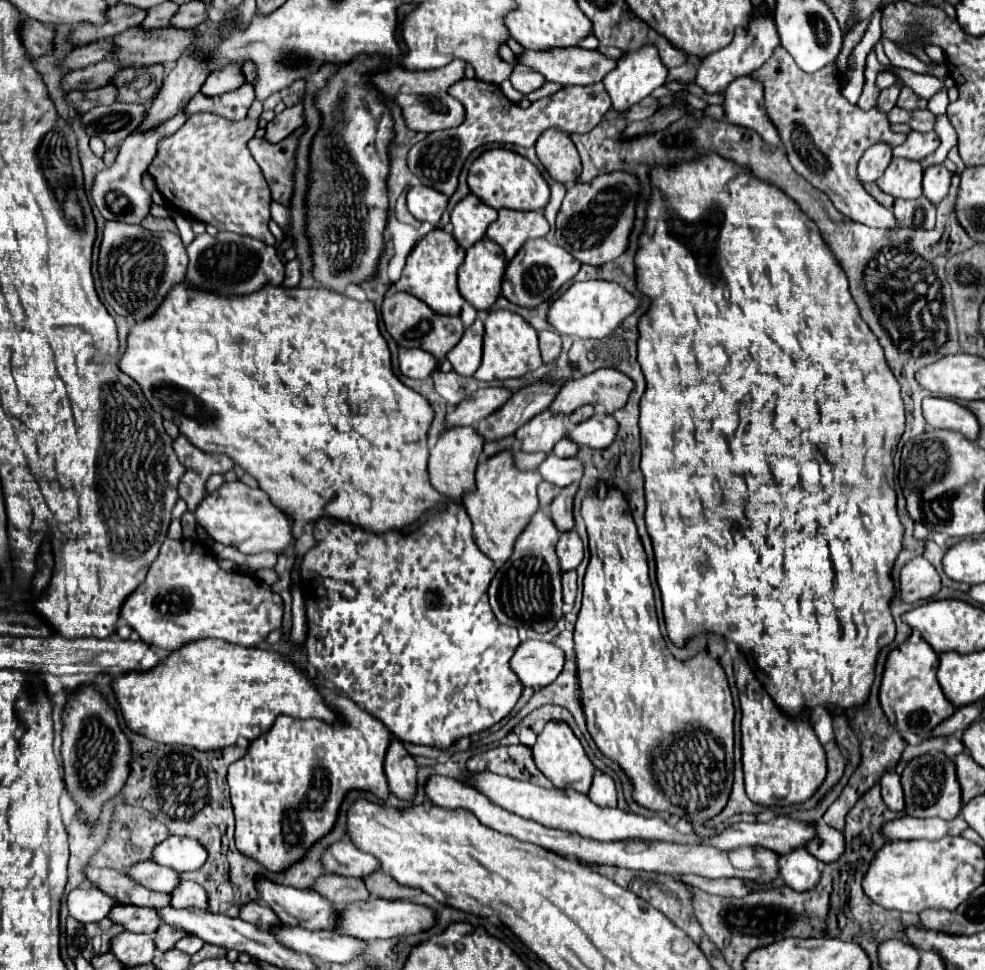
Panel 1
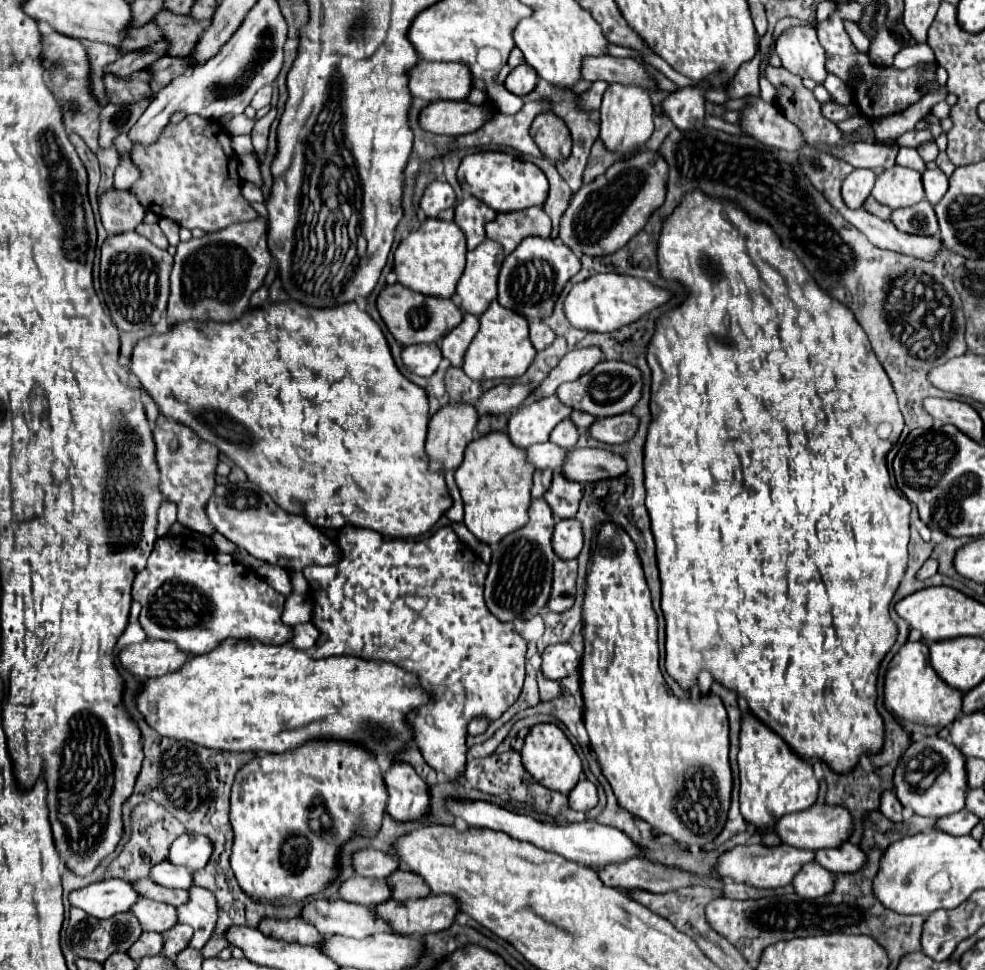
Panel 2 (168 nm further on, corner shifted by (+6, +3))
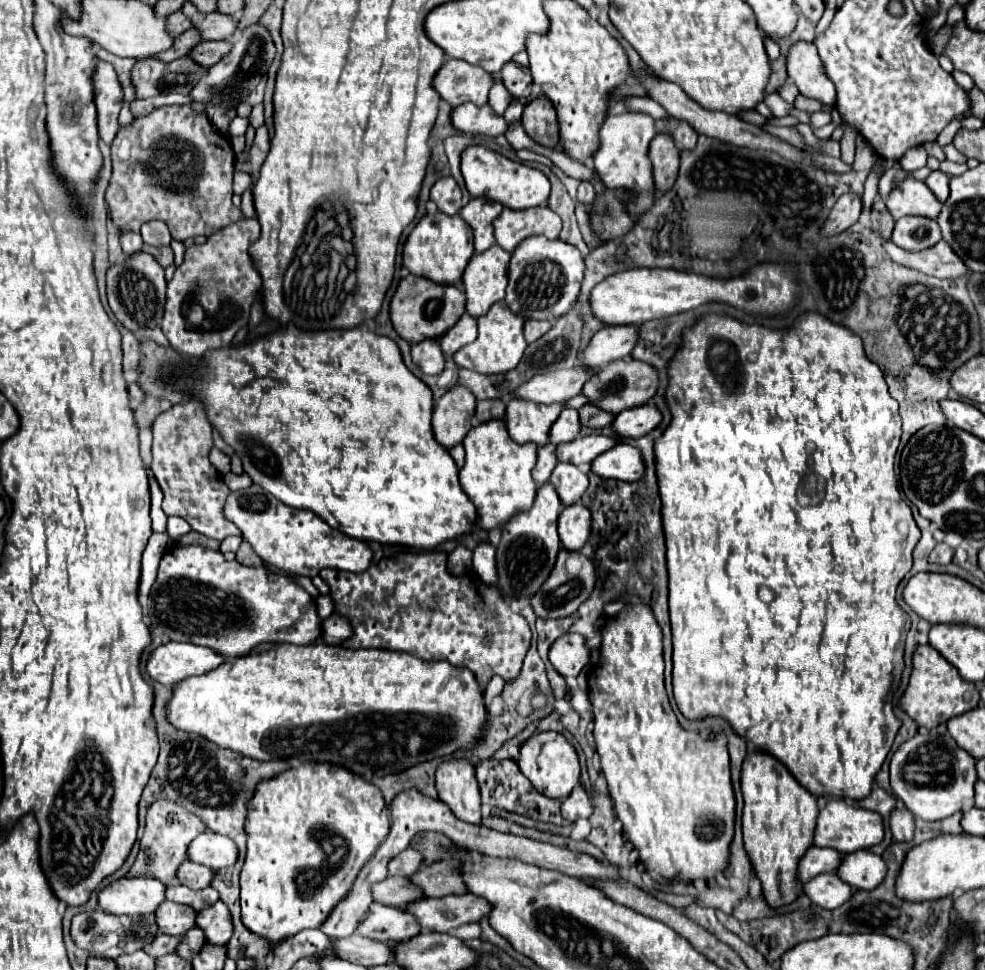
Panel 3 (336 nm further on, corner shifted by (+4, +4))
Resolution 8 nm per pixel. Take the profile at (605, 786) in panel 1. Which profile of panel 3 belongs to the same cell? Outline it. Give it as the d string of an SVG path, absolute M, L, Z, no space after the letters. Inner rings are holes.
M578 785L568 797L566 797L566 801L562 803L562 817L564 819L568 819L568 821L576 821L576 819L580 819L580 817L590 817L592 815L592 801L590 801L590 797L588 797L588 793L584 791L584 787L582 785Z

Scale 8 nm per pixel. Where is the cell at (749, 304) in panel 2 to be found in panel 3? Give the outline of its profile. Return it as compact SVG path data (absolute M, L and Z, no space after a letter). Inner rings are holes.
M818 313L802 315L788 333L766 329L762 325L744 325L730 317L708 315L694 329L684 331L684 343L670 361L668 377L666 401L672 413L672 423L664 435L656 439L654 453L668 547L666 557L674 643L672 683L676 705L690 721L708 717L726 719L734 733L744 737L748 745L784 763L792 777L816 799L824 795L866 799L902 725L894 715L892 685L896 673L900 681L904 671L904 641L912 621L898 605L896 589L912 567L912 551L920 539L920 529L912 511L900 497L894 471L902 435L898 403L890 397L878 365L862 353L862 341L858 341L850 329L834 325L826 321L826 317L818 317ZM798 485L802 485L804 503L796 497Z

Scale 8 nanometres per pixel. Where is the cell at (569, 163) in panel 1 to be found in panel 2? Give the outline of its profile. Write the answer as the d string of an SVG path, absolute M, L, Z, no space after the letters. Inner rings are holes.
M554 112L540 114L534 120L530 134L546 160L558 164L570 156L570 150L572 150L570 132Z

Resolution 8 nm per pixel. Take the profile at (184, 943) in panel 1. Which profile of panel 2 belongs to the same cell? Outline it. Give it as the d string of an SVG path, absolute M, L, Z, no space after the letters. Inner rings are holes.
M190 886L188 894L190 894L188 902L180 904L176 908L176 914L180 924L188 924L194 928L194 936L188 946L202 950L202 946L208 942L216 926L216 918L218 918L216 898L214 894L210 894L210 890L202 886Z

